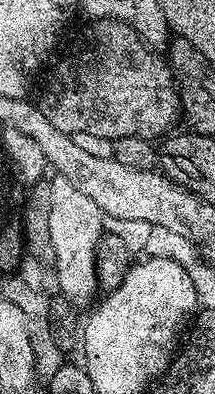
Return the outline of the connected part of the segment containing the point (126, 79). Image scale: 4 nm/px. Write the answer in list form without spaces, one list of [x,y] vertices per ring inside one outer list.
[[[99,18],[87,29],[78,51],[51,73],[40,100],[44,117],[65,135],[92,133],[105,139],[140,137],[151,141],[165,136],[180,119],[178,88],[169,62],[146,42],[135,27],[126,30]]]

